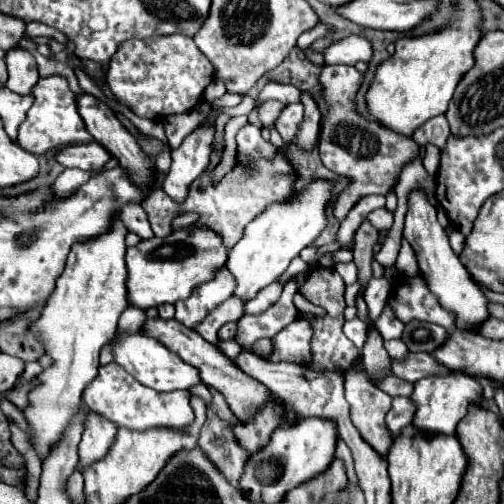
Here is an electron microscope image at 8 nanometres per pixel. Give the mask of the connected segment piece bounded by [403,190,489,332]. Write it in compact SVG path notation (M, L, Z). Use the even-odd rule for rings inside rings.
M411 190L409 192L403 236L409 240L409 244L415 250L419 270L421 270L421 274L425 274L429 290L439 298L443 308L453 310L457 314L457 328L459 330L473 332L483 320L489 318L487 298L483 296L481 288L471 280L469 272L459 262L459 258L453 254L453 250L449 246L449 238L445 236L445 230L437 220L437 210L429 202L429 198L423 190Z

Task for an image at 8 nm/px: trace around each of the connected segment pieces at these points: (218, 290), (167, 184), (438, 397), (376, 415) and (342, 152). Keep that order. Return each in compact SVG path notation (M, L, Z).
M221 266L217 274L205 282L205 286L197 286L193 294L185 302L175 304L175 320L185 324L187 328L195 328L215 306L233 296L233 274Z
M201 124L183 140L183 144L177 150L171 150L171 158L173 158L171 170L165 176L161 188L173 202L177 204L185 202L189 194L189 184L209 164L213 138L215 138L215 126Z
M457 370L457 372L451 372L447 376L421 378L415 384L411 400L417 406L413 426L419 432L425 432L425 434L439 434L439 432L441 434L455 434L455 428L457 428L459 420L469 412L469 406L481 404L483 390L481 390L481 384L475 376L467 374L465 370Z
M349 368L345 380L345 398L351 406L351 422L359 430L361 438L365 438L373 450L387 458L393 444L393 436L385 426L385 414L389 412L391 396L373 386L363 372Z
M323 66L319 74L321 96L327 102L327 116L319 132L319 158L325 168L351 180L349 188L337 198L333 214L343 220L353 204L367 194L387 194L405 162L417 156L417 144L411 136L385 130L377 120L365 118L355 108L355 94L363 84L361 72L353 66Z

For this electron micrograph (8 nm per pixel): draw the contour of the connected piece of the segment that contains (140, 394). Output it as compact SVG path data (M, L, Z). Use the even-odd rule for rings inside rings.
M115 362L101 366L97 372L97 378L89 382L83 394L83 404L107 420L131 428L131 430L149 430L149 428L175 428L181 430L193 422L193 408L189 406L189 392L157 392L141 382L137 382L133 376L125 374L121 366Z

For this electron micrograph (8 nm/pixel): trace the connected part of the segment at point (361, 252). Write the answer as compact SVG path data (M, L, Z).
M365 220L353 238L353 256L355 256L355 264L359 268L359 282L363 286L367 286L367 282L371 280L371 260L373 260L373 246L375 242L381 240L381 234L377 232L377 228L371 226L369 220Z

